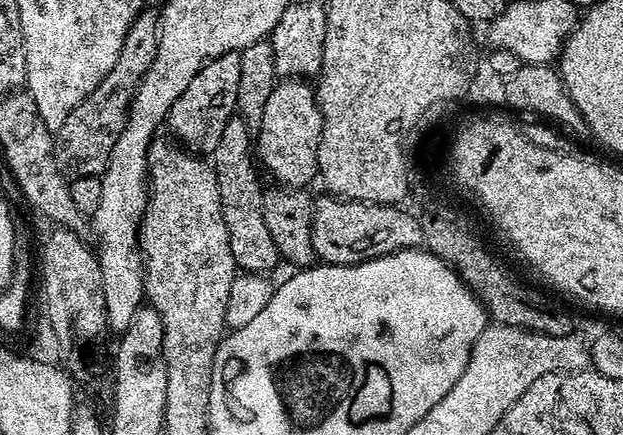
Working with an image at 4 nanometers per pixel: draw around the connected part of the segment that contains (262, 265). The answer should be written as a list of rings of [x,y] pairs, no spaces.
[[[234,115],[222,129],[221,140],[210,152],[210,162],[215,169],[220,208],[237,268],[241,272],[268,273],[282,258],[263,221],[262,205],[265,190],[258,177],[259,170],[254,162],[253,147],[252,131],[247,120]]]

